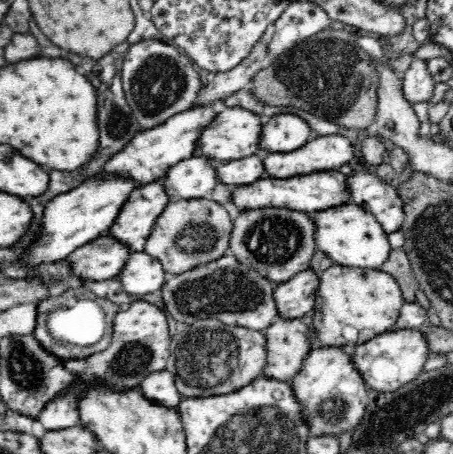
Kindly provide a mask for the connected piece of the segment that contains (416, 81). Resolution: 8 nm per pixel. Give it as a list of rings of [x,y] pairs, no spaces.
[[[417,57],[401,74],[404,98],[411,104],[418,102],[430,103],[436,83],[427,67],[427,62]]]

